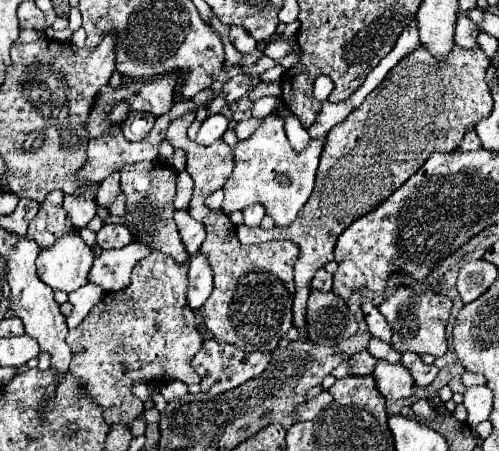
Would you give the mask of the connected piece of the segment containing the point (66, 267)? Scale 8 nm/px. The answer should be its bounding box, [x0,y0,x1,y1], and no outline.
[37,232,95,292]

